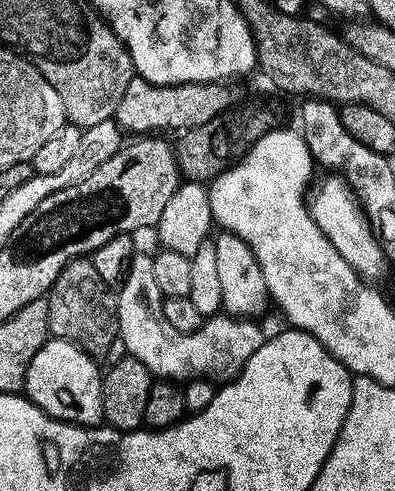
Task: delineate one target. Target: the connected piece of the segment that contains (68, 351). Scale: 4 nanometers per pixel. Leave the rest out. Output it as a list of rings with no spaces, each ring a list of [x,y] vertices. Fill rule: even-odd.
[[[53,338],[31,360],[25,377],[24,397],[35,403],[47,416],[69,426],[97,428],[105,422],[103,408],[103,370],[91,356],[84,354],[75,344]]]

